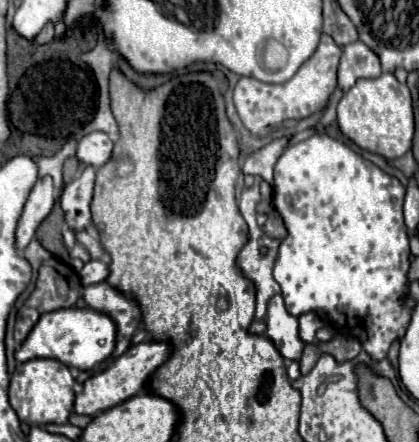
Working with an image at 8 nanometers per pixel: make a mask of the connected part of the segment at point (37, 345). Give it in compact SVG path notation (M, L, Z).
M68 307L44 313L34 325L32 333L16 351L16 361L30 361L36 357L56 359L68 367L90 371L94 365L112 357L116 349L116 323L110 315L90 307Z

